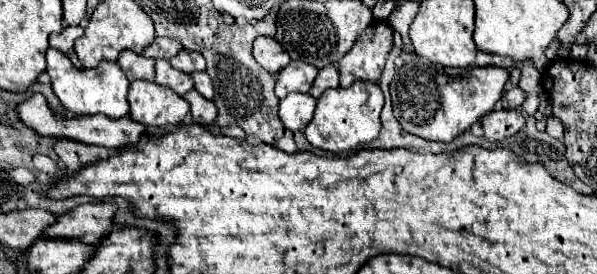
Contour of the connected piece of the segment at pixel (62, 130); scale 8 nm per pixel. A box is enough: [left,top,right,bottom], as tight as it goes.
[17,94,153,148]

